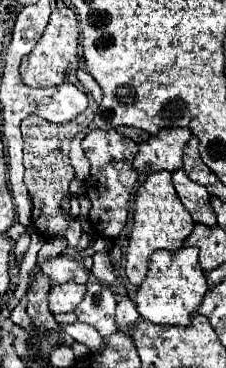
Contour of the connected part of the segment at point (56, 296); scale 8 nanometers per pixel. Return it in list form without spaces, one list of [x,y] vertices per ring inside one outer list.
[[[67,282],[63,286],[51,286],[49,292],[49,308],[53,314],[65,314],[65,312],[73,312],[77,308],[77,304],[83,300],[85,296],[85,286],[79,286],[75,282]]]

